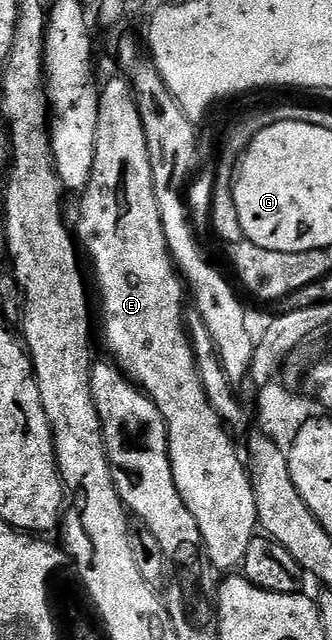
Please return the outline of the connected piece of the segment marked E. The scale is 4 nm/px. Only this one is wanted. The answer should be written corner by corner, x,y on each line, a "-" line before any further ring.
118,78
106,84
104,81
100,93
95,170
91,170
91,182
87,182
85,191
79,196
81,213
77,216
77,228
75,224
75,240
93,263
93,276
97,279
97,292
101,295
105,344
114,356
110,357
141,391
152,398
159,414
163,414
169,431
169,457
179,498
183,498
187,510
191,510
191,515
195,517
199,534
203,534
210,564
218,573
229,574
244,565
247,546
255,539
259,528
253,482
246,461
242,455
240,458
233,445
234,437
208,401
196,368
195,354
186,331
187,290
169,255
167,238
163,234
163,222
151,178
147,134
143,130
143,118
139,118
133,87
128,80

